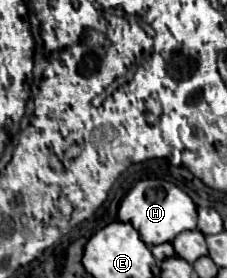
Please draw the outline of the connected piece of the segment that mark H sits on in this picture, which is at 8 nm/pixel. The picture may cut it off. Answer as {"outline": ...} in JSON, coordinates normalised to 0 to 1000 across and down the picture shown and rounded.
{"outline":[[[634,644],[608,651],[529,730],[520,788],[581,802],[581,817],[617,838],[617,853],[634,853],[634,867],[652,867],[652,881],[670,888],[758,867],[784,838],[819,824],[863,824],[863,737],[802,680],[784,680],[749,651]]]}

